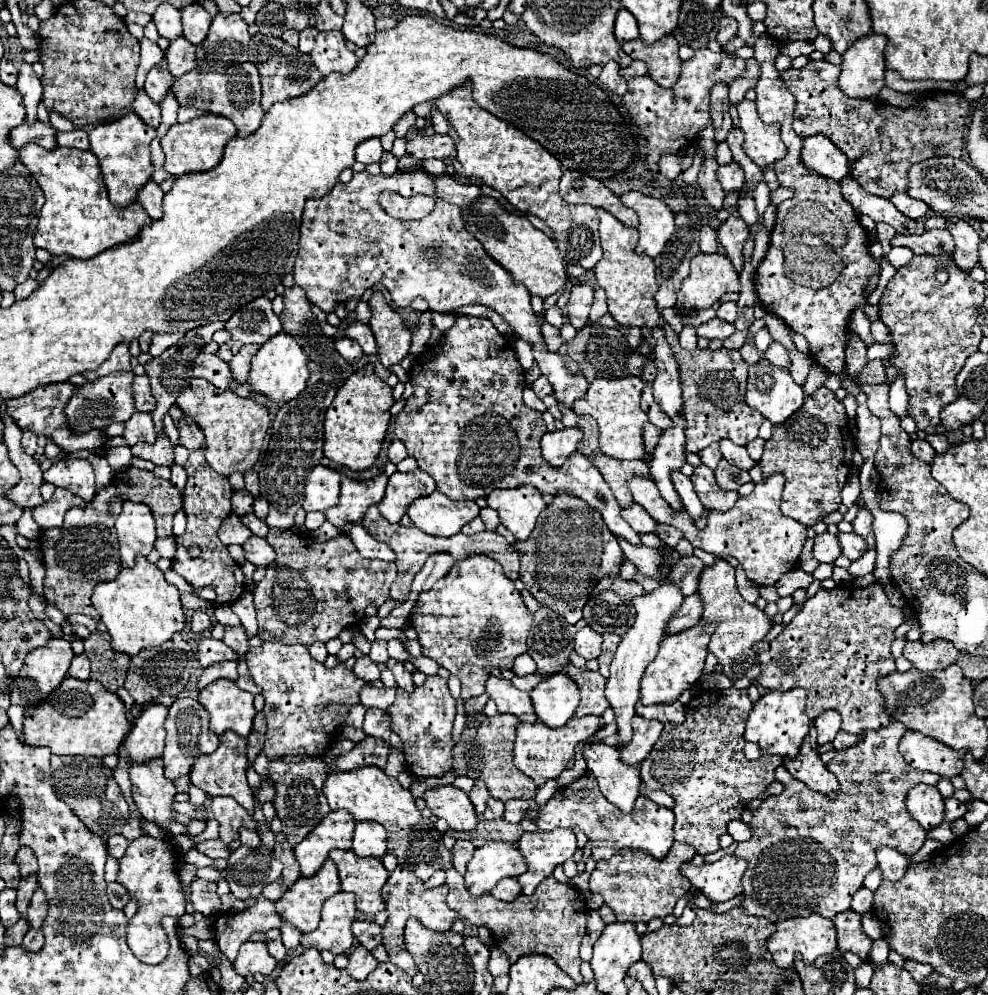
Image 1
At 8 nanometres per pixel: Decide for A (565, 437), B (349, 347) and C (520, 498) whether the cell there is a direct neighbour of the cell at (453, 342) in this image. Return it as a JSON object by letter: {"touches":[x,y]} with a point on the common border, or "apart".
{"A":{"touches":[545,460]},"B":"apart","C":{"touches":[514,487]}}

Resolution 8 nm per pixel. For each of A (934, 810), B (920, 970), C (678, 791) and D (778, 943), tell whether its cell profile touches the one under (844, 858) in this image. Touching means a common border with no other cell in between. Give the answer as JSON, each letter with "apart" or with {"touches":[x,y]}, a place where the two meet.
{"A":{"touches":[906,807]},"B":"apart","C":{"touches":[775,770]},"D":{"touches":[803,917]}}

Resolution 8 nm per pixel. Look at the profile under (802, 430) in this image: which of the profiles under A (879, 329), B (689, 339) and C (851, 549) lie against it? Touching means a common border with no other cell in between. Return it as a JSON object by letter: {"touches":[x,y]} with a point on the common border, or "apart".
{"A":"apart","B":"apart","C":"apart"}

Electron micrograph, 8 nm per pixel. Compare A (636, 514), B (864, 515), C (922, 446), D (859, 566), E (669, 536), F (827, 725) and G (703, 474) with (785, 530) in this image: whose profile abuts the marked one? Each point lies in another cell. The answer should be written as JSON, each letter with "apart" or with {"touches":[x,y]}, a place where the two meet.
{"A":{"touches":[647,511]},"B":"apart","C":"apart","D":"apart","E":{"touches":[673,526]},"F":"apart","G":{"touches":[727,510]}}

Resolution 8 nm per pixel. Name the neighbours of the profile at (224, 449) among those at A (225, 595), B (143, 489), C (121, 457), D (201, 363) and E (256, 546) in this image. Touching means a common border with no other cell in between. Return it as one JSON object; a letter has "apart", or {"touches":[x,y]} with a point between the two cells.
{"A":{"touches":[204,446]},"B":"apart","C":"apart","D":{"touches":[209,382]},"E":"apart"}

